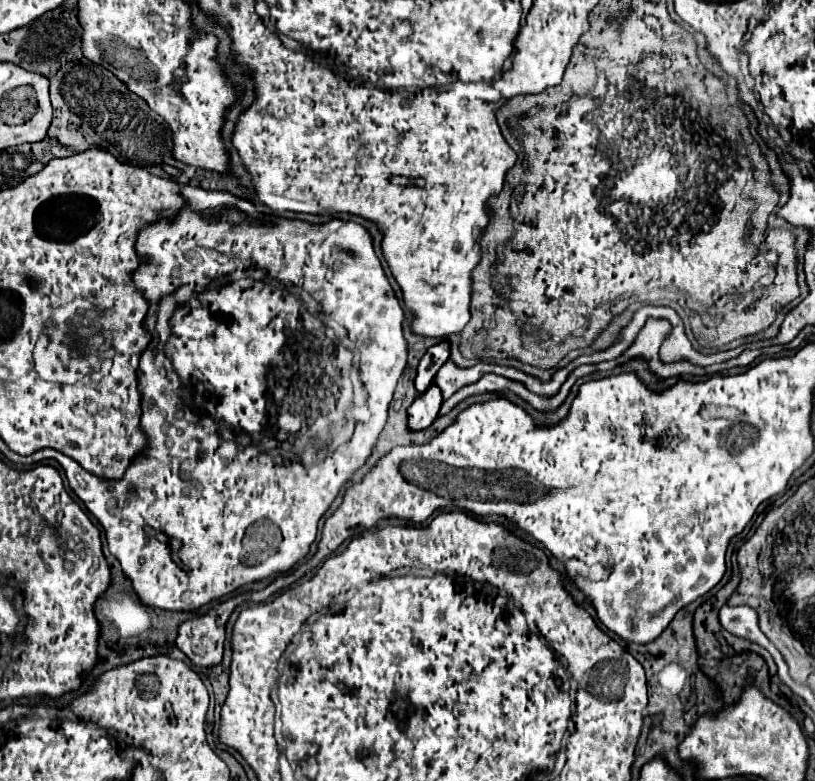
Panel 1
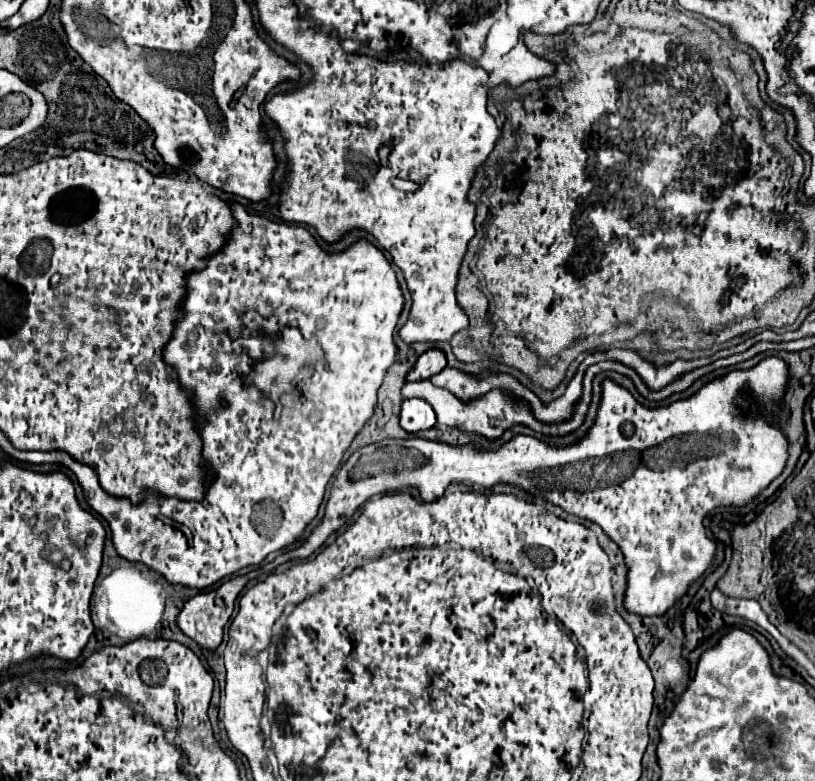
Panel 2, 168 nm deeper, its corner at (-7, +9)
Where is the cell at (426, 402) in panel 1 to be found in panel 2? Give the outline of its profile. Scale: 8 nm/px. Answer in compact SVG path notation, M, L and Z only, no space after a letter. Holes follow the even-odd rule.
M405 399L401 405L401 415L399 415L399 425L407 433L417 433L423 429L431 429L435 425L435 411L429 403L421 399Z

